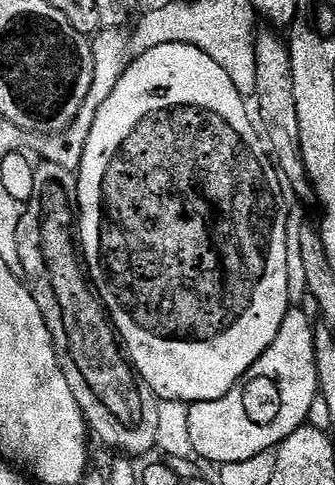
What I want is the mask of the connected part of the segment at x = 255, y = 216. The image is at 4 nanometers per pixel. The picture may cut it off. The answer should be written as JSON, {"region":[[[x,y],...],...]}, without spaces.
{"region":[[[162,44],[158,48],[150,48],[150,52],[146,52],[141,58],[134,60],[134,64],[130,64],[130,68],[126,68],[122,80],[118,80],[114,92],[110,92],[110,97],[106,99],[106,104],[102,104],[102,108],[98,108],[98,117],[94,120],[94,128],[90,128],[90,140],[86,140],[86,152],[82,152],[82,164],[76,179],[78,200],[80,201],[78,207],[78,246],[82,251],[82,262],[86,267],[91,285],[94,287],[100,301],[104,303],[104,308],[108,311],[108,317],[112,325],[116,327],[116,333],[128,357],[132,359],[137,374],[156,393],[157,399],[160,400],[174,400],[175,402],[191,404],[218,400],[222,396],[226,396],[226,392],[234,389],[247,374],[249,368],[259,360],[262,352],[266,352],[266,348],[270,348],[274,336],[278,336],[278,328],[282,328],[282,320],[290,309],[287,296],[286,268],[287,226],[290,223],[290,217],[284,211],[286,198],[281,193],[277,167],[272,164],[267,166],[267,162],[270,162],[269,155],[262,149],[261,135],[254,125],[253,115],[252,118],[248,115],[244,102],[246,102],[245,95],[240,94],[238,88],[234,88],[234,80],[230,80],[230,76],[226,76],[226,72],[222,68],[218,68],[218,64],[214,64],[214,60],[210,56],[206,56],[206,52],[202,52],[190,44]]]}

